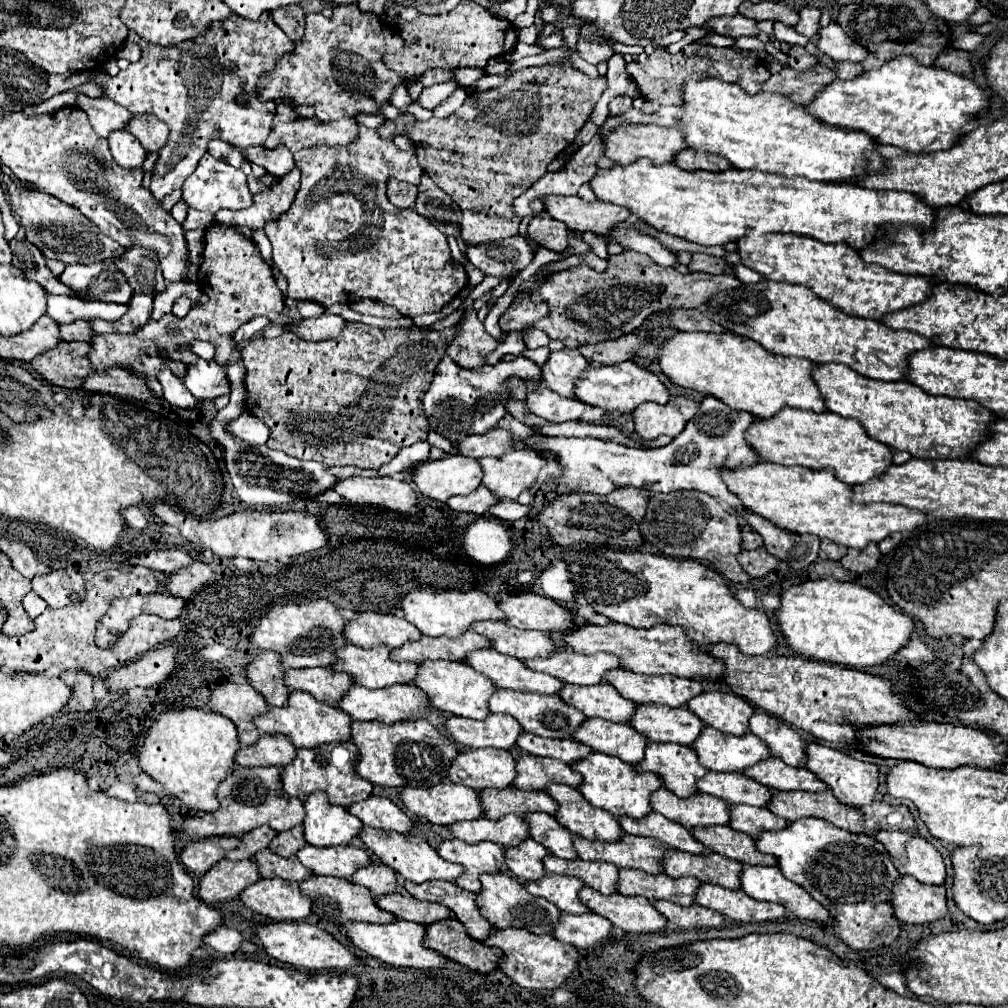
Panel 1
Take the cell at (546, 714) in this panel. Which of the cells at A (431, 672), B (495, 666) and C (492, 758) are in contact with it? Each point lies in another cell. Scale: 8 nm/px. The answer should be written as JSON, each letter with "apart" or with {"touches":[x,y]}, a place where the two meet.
{"A":{"touches":[488,699]},"B":{"touches":[526,691]},"C":"apart"}

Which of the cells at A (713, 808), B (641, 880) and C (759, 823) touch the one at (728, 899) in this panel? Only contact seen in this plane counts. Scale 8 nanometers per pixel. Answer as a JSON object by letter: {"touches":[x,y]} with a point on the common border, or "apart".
{"A":"apart","B":{"touches":[695,892]},"C":"apart"}

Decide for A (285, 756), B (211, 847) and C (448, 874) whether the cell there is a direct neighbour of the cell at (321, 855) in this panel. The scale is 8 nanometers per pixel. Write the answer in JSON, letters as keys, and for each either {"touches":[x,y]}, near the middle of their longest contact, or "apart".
{"A":"apart","B":"apart","C":{"touches":[370,854]}}

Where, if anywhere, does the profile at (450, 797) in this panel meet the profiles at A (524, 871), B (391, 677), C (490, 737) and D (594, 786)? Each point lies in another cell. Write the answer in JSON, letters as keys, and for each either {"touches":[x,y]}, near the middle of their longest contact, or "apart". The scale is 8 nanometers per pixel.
{"A":"apart","B":"apart","C":"apart","D":"apart"}

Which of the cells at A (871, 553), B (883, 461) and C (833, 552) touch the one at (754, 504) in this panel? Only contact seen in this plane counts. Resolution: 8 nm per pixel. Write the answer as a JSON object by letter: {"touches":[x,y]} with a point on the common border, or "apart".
{"A":{"touches":[862,547]},"B":{"touches":[810,468]},"C":{"touches":[835,542]}}

